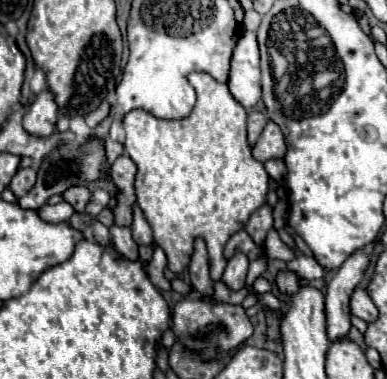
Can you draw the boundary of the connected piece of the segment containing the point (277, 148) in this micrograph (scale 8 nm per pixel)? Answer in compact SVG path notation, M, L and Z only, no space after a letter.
M268 122L262 130L262 136L252 148L252 154L258 162L268 162L272 158L284 158L286 154L286 142L280 132L280 128L274 122Z

